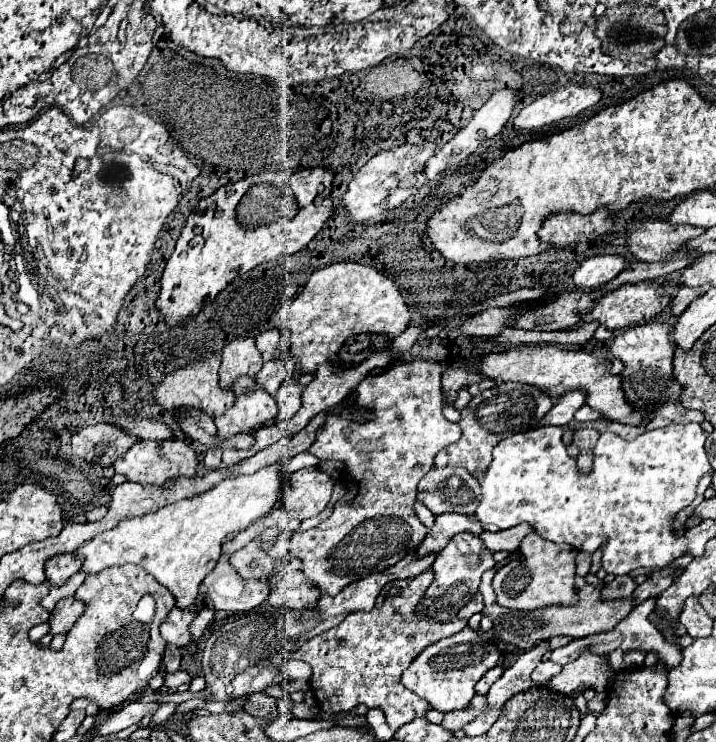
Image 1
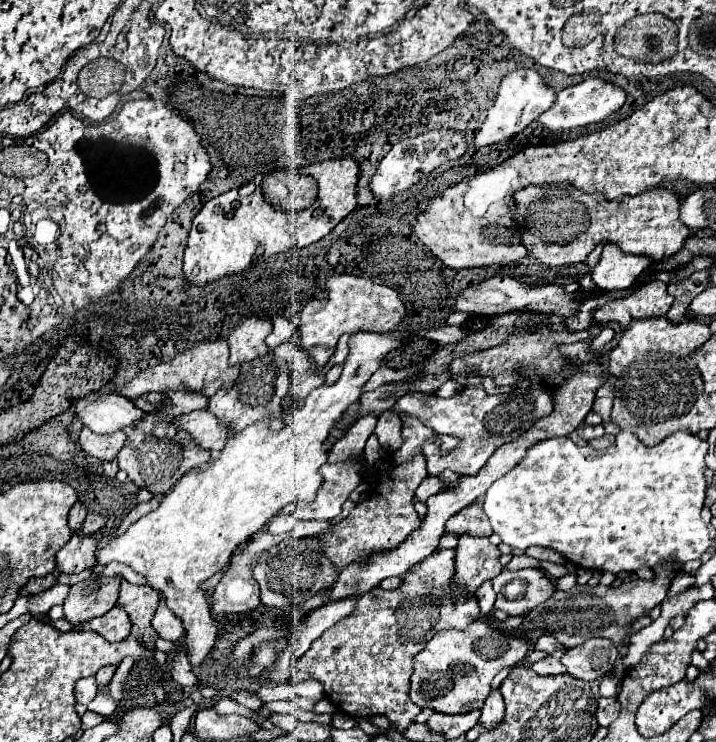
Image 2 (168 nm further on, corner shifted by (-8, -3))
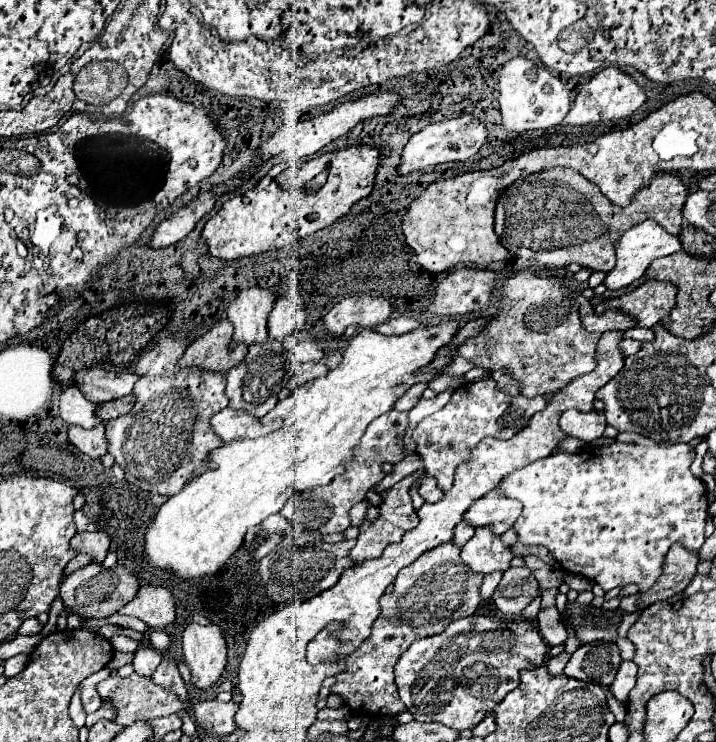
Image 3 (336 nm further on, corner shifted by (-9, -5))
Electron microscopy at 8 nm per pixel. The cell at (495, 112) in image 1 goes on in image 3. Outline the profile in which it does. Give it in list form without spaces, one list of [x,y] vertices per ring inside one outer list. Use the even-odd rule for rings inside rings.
[[[517,56],[503,64],[499,78],[499,104],[505,130],[525,132],[535,128],[551,128],[563,122],[571,108],[571,96],[559,76],[551,74],[543,64],[525,56]]]

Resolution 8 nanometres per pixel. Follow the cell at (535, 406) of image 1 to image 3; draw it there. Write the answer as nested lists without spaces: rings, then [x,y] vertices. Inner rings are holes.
[[[493,378],[465,384],[451,394],[451,400],[447,406],[423,418],[414,429],[412,438],[417,444],[416,452],[425,462],[425,472],[437,478],[439,488],[447,492],[451,488],[457,464],[469,456],[469,450],[473,446],[477,446],[487,436],[493,436],[493,438],[515,436],[521,428],[525,428],[529,418],[535,412],[543,410],[545,406],[547,402],[543,396],[535,396],[535,398],[527,398],[523,394],[511,396],[509,392],[499,390]]]

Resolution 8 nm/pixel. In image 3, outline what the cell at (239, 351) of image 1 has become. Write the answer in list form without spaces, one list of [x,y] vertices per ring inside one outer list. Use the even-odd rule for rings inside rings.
[[[251,286],[237,294],[229,304],[227,314],[235,326],[233,344],[263,344],[267,342],[267,314],[275,304],[271,290]]]

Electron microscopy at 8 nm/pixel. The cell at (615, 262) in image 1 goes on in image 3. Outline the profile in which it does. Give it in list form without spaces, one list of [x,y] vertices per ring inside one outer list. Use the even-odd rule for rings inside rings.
[[[645,220],[643,224],[627,230],[621,236],[621,240],[617,242],[617,264],[615,264],[615,268],[605,278],[607,288],[609,290],[623,290],[623,288],[627,288],[629,284],[633,284],[635,280],[639,280],[645,274],[647,266],[653,260],[669,256],[669,254],[673,254],[677,250],[681,250],[681,242],[679,242],[677,236],[665,232],[655,220]]]

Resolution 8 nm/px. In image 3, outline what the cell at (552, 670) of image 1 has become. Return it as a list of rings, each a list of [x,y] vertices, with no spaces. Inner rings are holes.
[[[561,652],[561,654],[557,654],[557,656],[553,656],[549,662],[547,662],[547,668],[549,668],[549,674],[551,676],[559,676],[559,674],[563,674],[563,668],[565,668],[565,664],[569,662],[569,652]]]

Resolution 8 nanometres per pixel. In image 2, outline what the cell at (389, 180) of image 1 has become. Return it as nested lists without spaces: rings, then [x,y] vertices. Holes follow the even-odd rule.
[[[432,130],[426,132],[422,136],[414,136],[414,138],[406,138],[398,144],[394,144],[390,148],[390,152],[382,158],[376,174],[370,180],[370,192],[374,194],[376,200],[388,200],[394,198],[406,190],[410,190],[422,176],[430,174],[434,168],[438,168],[440,164],[448,162],[448,160],[456,160],[466,152],[466,140],[460,132],[456,130]]]

